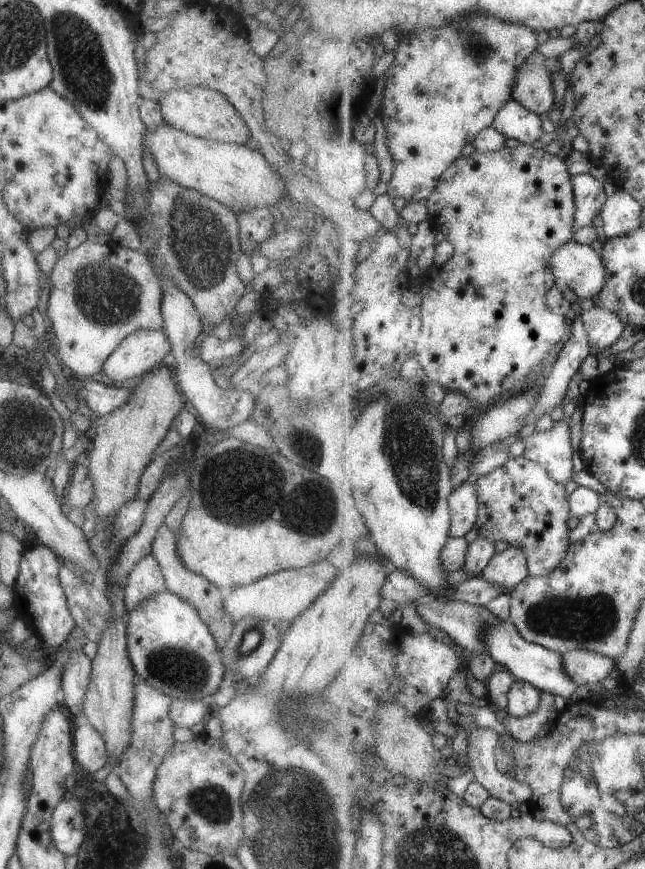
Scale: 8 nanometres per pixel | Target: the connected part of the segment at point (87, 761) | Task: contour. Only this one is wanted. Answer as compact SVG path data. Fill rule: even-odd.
M88 722L76 724L72 738L73 758L90 774L107 762L107 751L101 736Z

